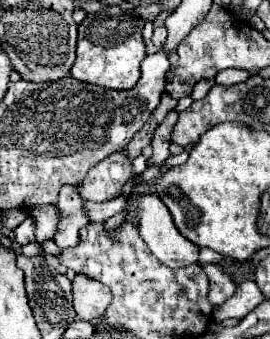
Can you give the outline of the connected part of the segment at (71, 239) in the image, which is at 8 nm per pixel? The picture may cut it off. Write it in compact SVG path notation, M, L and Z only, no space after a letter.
M67 184L61 188L59 202L57 202L57 208L61 212L61 222L55 234L55 242L59 248L69 248L79 244L79 230L91 222L83 210L83 204L85 200L79 196L77 186Z

